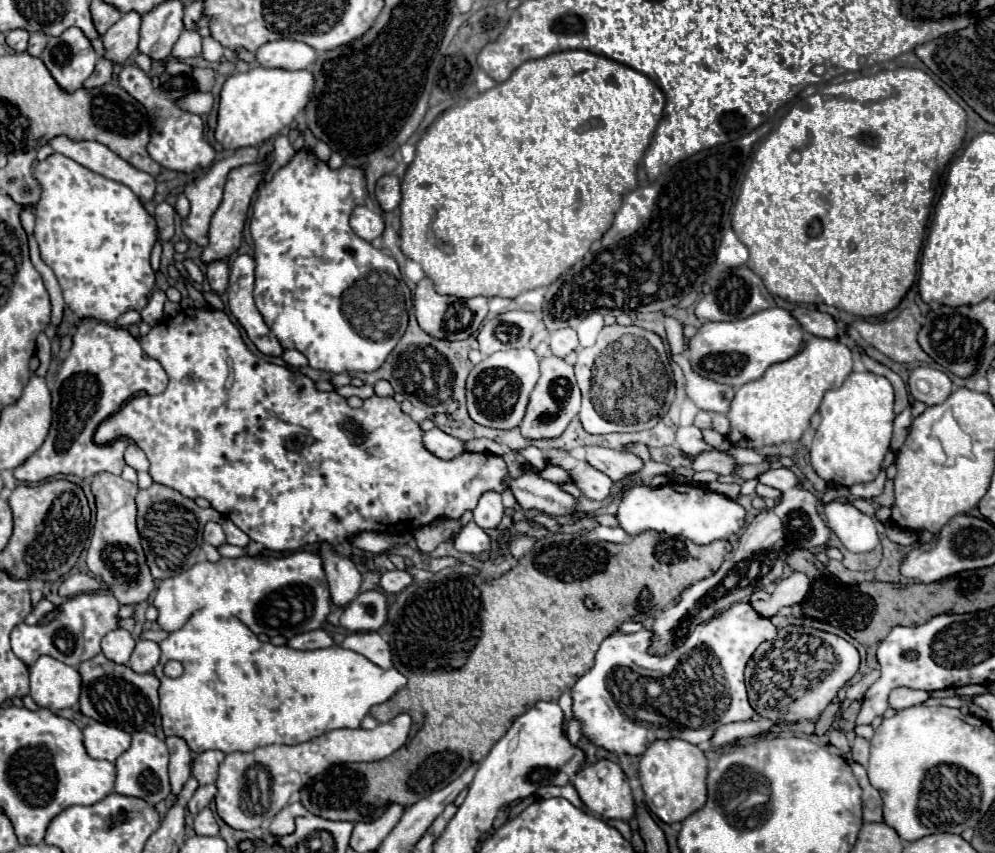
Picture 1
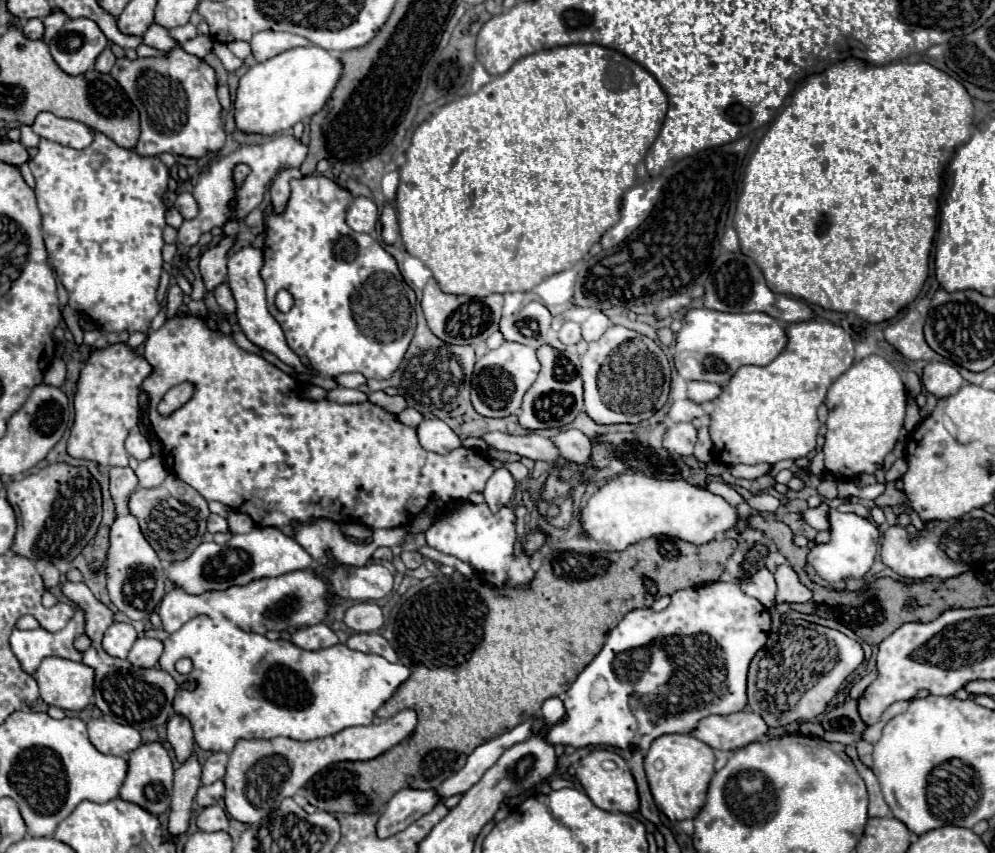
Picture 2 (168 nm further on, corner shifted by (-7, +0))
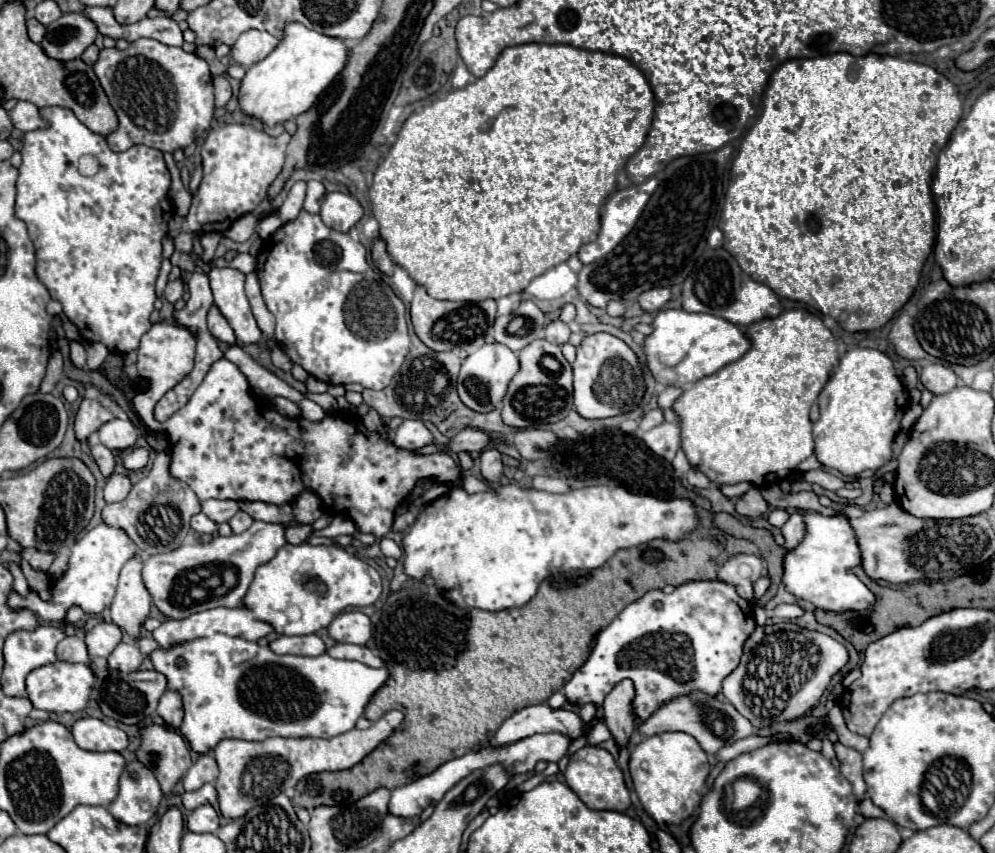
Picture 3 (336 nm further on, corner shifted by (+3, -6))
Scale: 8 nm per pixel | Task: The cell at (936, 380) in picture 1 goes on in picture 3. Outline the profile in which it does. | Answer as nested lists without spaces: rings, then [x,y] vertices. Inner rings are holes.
[[[928,364],[922,368],[920,382],[932,394],[946,394],[958,386],[958,376],[952,372],[952,368],[944,364]]]

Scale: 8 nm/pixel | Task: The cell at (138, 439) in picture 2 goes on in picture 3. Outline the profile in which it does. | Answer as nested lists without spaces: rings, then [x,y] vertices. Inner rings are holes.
[[[112,418],[98,428],[98,442],[106,448],[132,448],[136,444],[136,426],[128,418]]]

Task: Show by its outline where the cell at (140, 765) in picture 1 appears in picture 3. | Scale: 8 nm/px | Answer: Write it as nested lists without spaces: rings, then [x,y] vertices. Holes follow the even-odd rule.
[[[132,760],[120,776],[118,796],[108,810],[126,826],[142,826],[156,814],[160,800],[162,790],[154,774],[138,760]]]

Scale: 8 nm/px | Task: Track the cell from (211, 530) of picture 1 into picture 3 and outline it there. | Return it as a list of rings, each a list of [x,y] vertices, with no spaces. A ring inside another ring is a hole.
[[[204,512],[194,514],[194,518],[190,520],[190,526],[192,526],[196,532],[200,532],[200,534],[212,534],[212,532],[216,530],[216,524],[214,524]]]

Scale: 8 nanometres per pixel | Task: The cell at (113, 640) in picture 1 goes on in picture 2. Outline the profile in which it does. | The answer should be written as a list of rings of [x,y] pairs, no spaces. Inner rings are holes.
[[[114,622],[106,634],[104,634],[104,640],[102,640],[102,646],[104,650],[110,654],[110,656],[116,656],[116,658],[122,658],[126,660],[132,644],[136,642],[136,630],[130,626],[130,624],[124,624],[124,622]]]

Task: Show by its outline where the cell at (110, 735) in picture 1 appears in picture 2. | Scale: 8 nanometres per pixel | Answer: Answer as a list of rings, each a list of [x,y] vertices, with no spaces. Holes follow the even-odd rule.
[[[104,715],[88,722],[88,736],[98,752],[112,756],[124,756],[142,744],[140,732],[134,726],[112,722]]]

